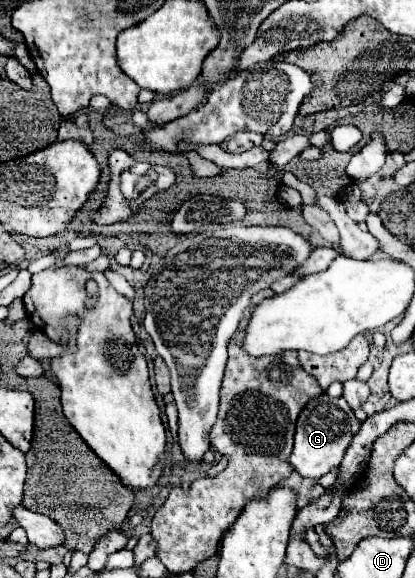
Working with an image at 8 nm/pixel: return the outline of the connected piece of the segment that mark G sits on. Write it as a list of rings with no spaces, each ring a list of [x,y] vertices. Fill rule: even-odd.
[[[321,393],[317,399],[311,399],[299,413],[297,431],[295,431],[295,447],[289,457],[289,463],[303,477],[315,477],[315,479],[323,477],[325,473],[329,473],[341,463],[345,449],[349,447],[353,439],[353,431],[357,431],[359,427],[361,427],[361,421],[353,415],[353,409],[347,405],[343,397],[333,399]]]

